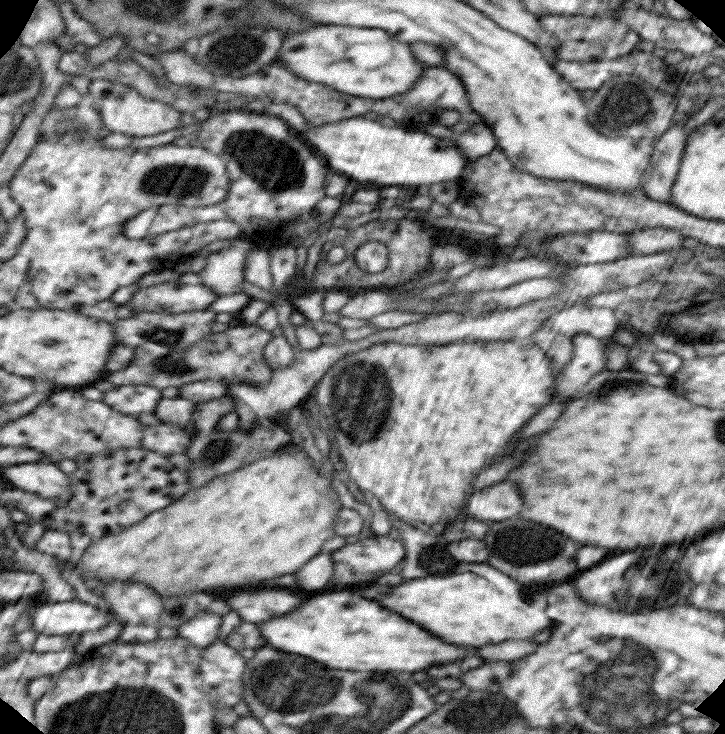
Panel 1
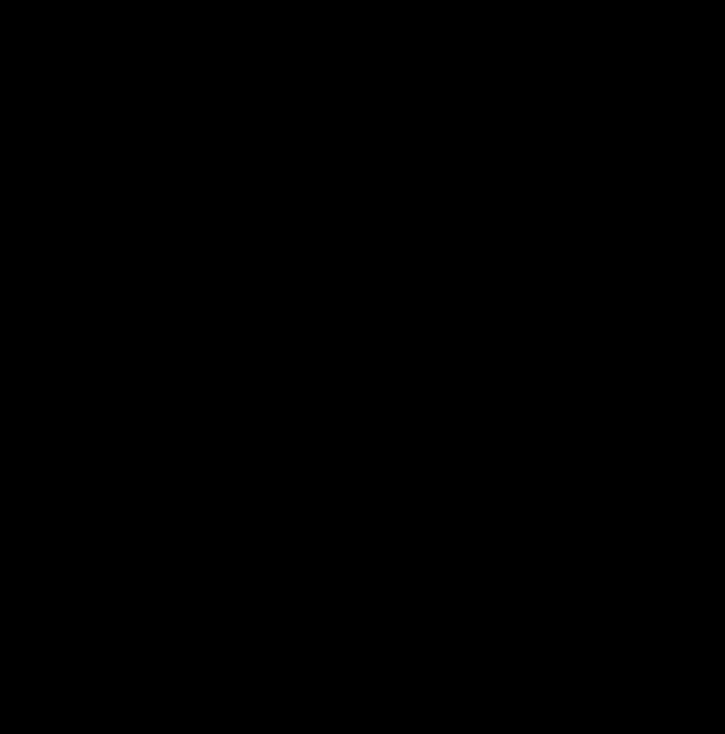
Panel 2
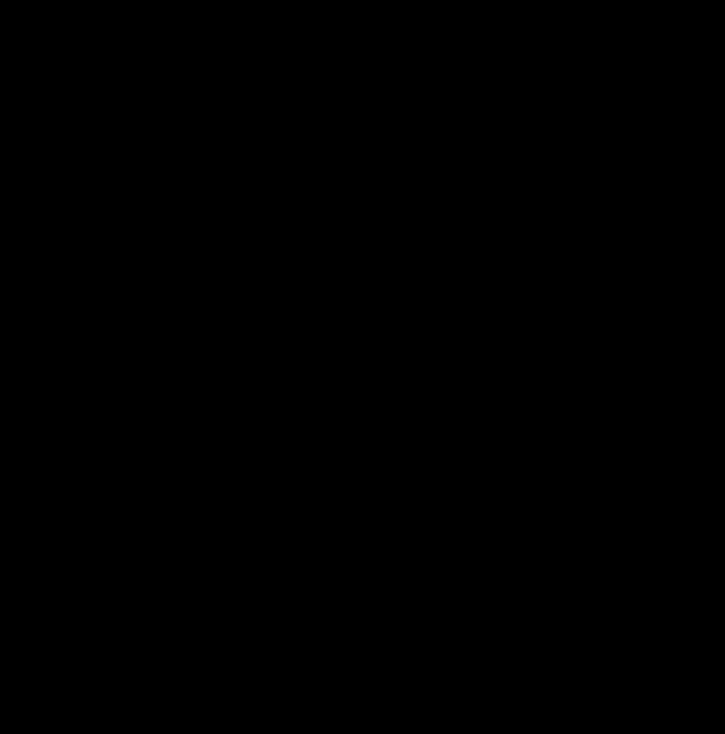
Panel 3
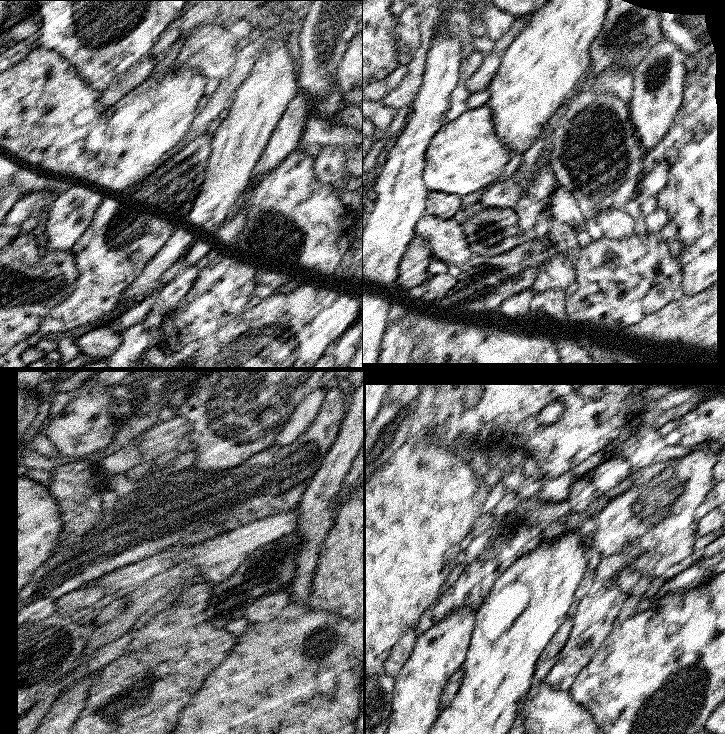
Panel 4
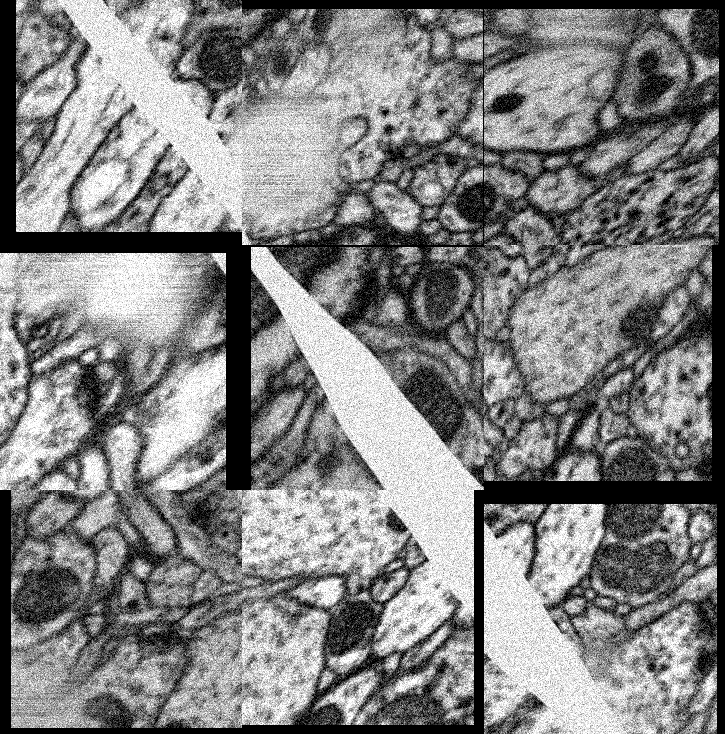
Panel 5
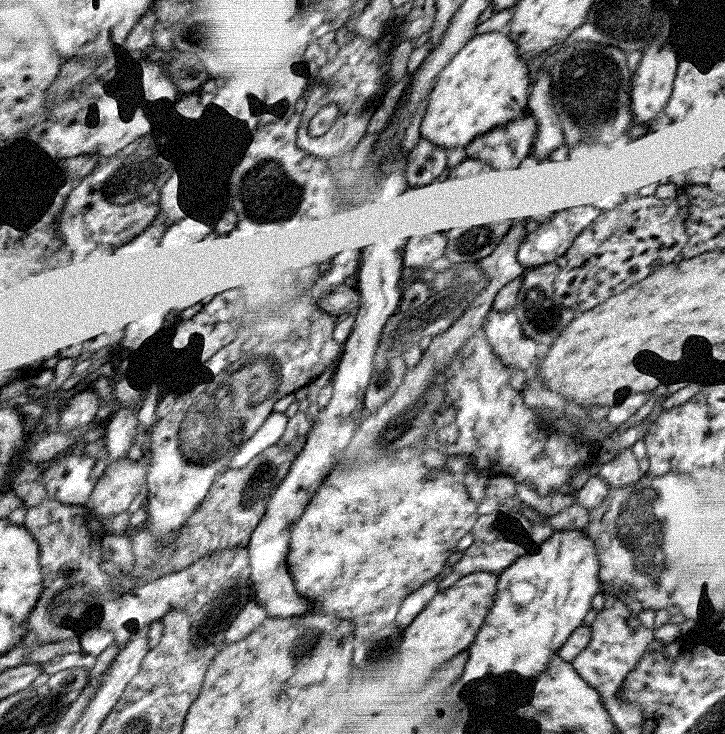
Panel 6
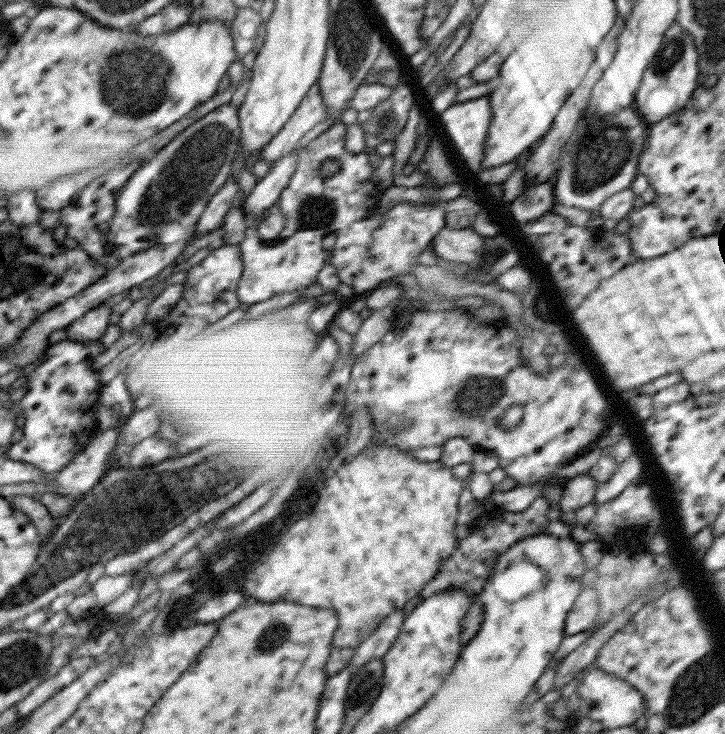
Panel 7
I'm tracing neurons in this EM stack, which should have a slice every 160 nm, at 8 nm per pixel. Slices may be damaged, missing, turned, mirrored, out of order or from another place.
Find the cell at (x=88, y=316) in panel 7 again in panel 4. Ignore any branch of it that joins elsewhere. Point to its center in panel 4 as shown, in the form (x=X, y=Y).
(x=100, y=342)

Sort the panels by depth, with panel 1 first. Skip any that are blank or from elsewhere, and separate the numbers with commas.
1, 5, 6, 4, 7

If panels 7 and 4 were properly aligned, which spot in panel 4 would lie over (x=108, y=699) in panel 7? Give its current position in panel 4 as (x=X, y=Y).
(x=139, y=690)

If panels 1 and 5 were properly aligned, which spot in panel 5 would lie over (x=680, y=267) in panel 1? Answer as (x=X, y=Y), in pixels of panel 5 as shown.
(x=41, y=577)

